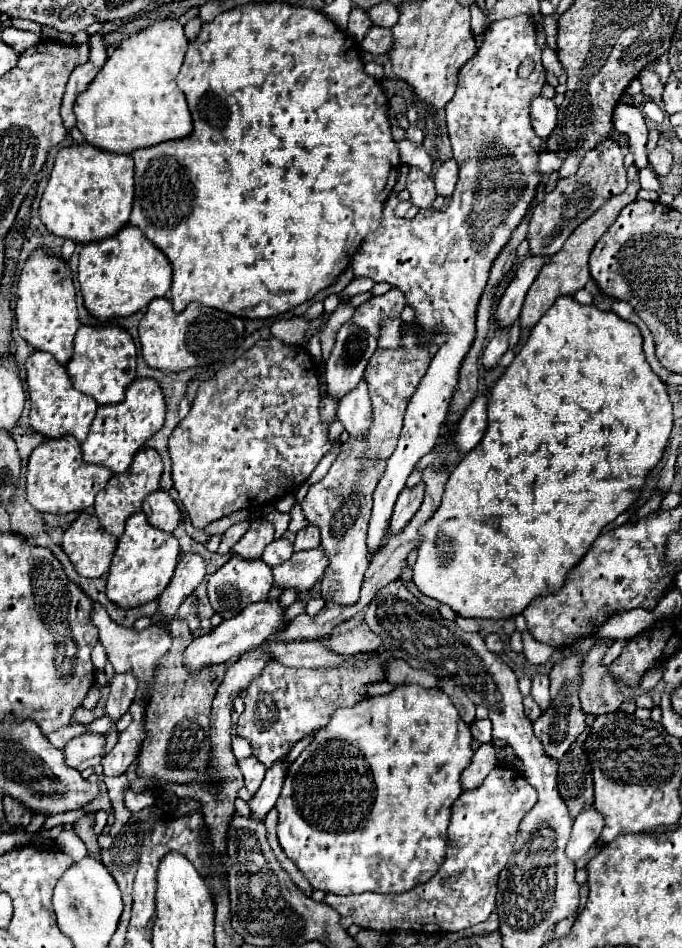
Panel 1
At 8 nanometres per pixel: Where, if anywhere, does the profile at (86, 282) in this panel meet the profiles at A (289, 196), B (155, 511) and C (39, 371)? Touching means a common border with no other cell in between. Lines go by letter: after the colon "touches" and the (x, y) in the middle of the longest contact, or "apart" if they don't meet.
A: touches (157, 248)
B: apart
C: apart

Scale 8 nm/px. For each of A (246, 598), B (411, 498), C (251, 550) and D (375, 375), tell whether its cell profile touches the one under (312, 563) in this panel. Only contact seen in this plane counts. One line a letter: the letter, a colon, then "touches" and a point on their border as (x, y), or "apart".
A: touches (271, 576)
B: apart
C: apart
D: touches (326, 560)

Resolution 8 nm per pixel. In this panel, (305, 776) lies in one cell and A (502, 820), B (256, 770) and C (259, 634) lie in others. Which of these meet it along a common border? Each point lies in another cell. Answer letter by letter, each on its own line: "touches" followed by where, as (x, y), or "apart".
A: touches (418, 884)
B: apart
C: apart

